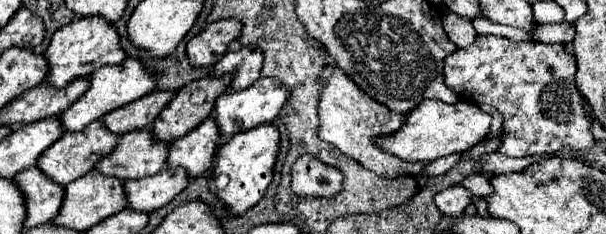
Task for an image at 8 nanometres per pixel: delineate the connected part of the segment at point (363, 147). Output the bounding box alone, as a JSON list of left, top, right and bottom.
[318,64,424,178]

